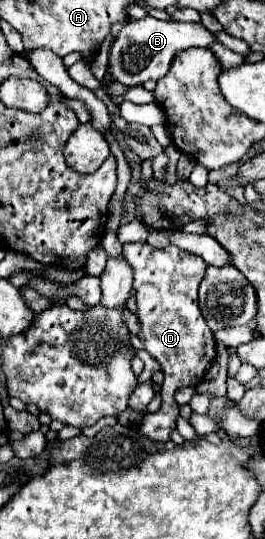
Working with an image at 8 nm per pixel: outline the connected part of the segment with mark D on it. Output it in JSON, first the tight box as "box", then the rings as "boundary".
{"box":[122,243,216,443],"boundary":[[[124,243],[122,255],[132,267],[134,277],[138,299],[136,317],[140,323],[138,337],[144,343],[144,349],[160,363],[164,373],[162,405],[156,413],[144,415],[138,433],[150,441],[166,443],[180,417],[174,393],[182,387],[198,387],[204,381],[210,361],[216,359],[216,341],[198,309],[198,287],[206,273],[206,263],[200,255],[188,253],[176,245],[154,249],[148,243]]]}

